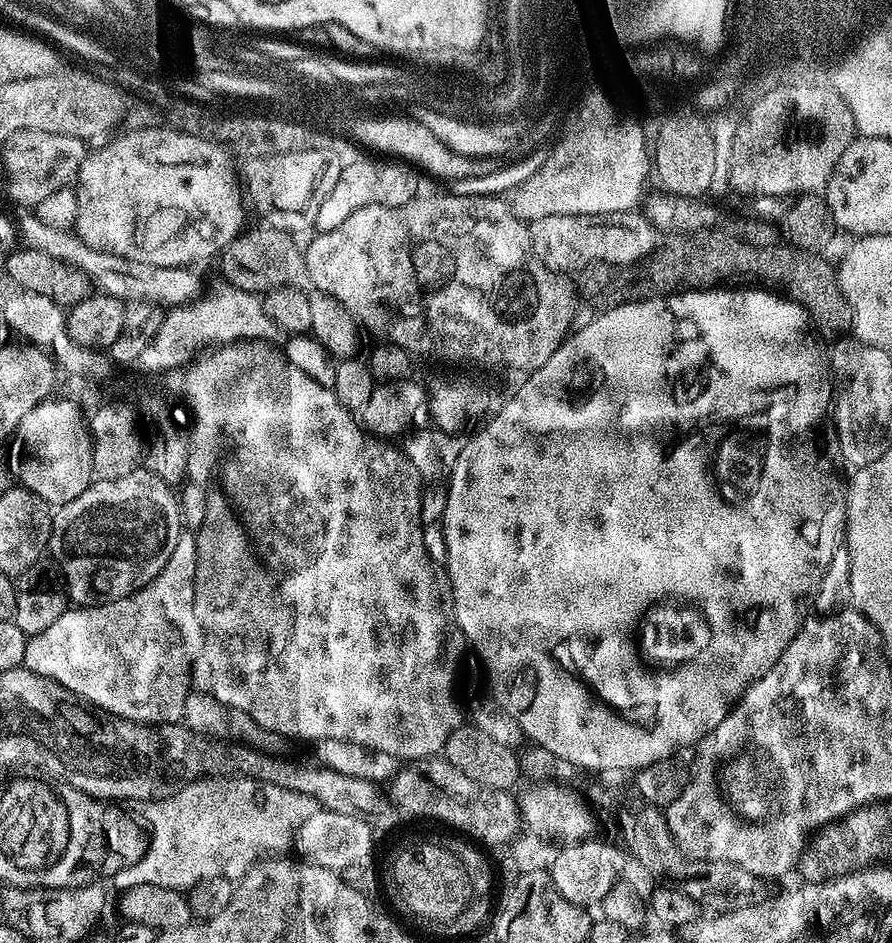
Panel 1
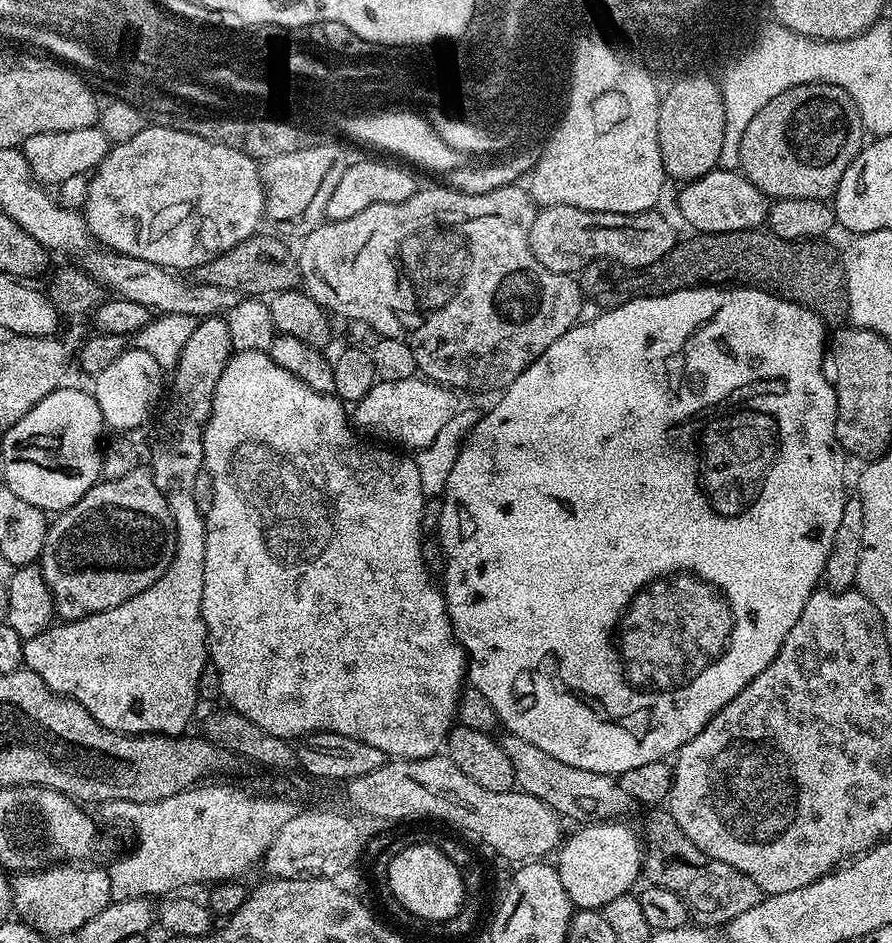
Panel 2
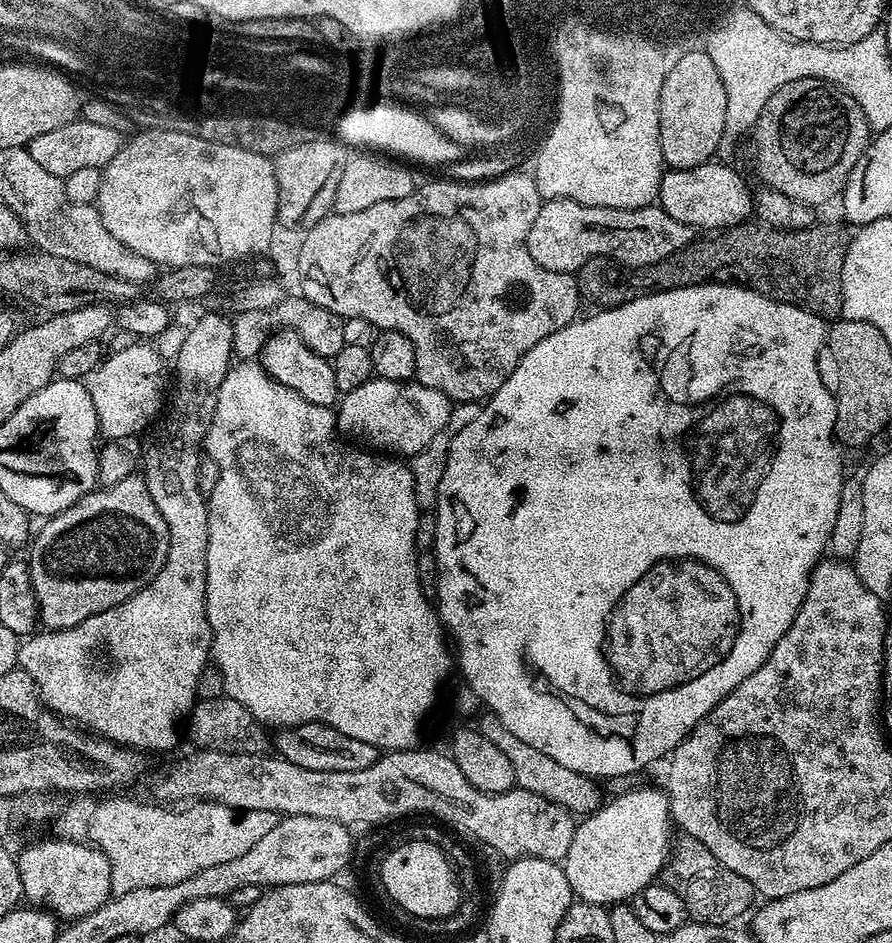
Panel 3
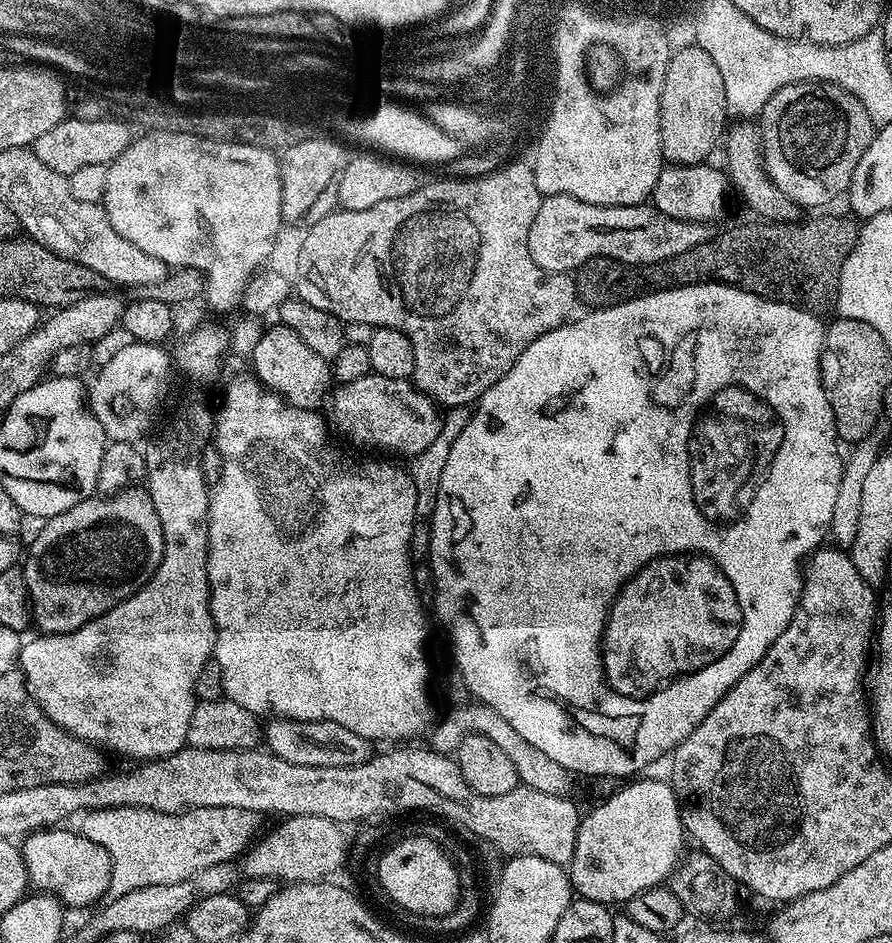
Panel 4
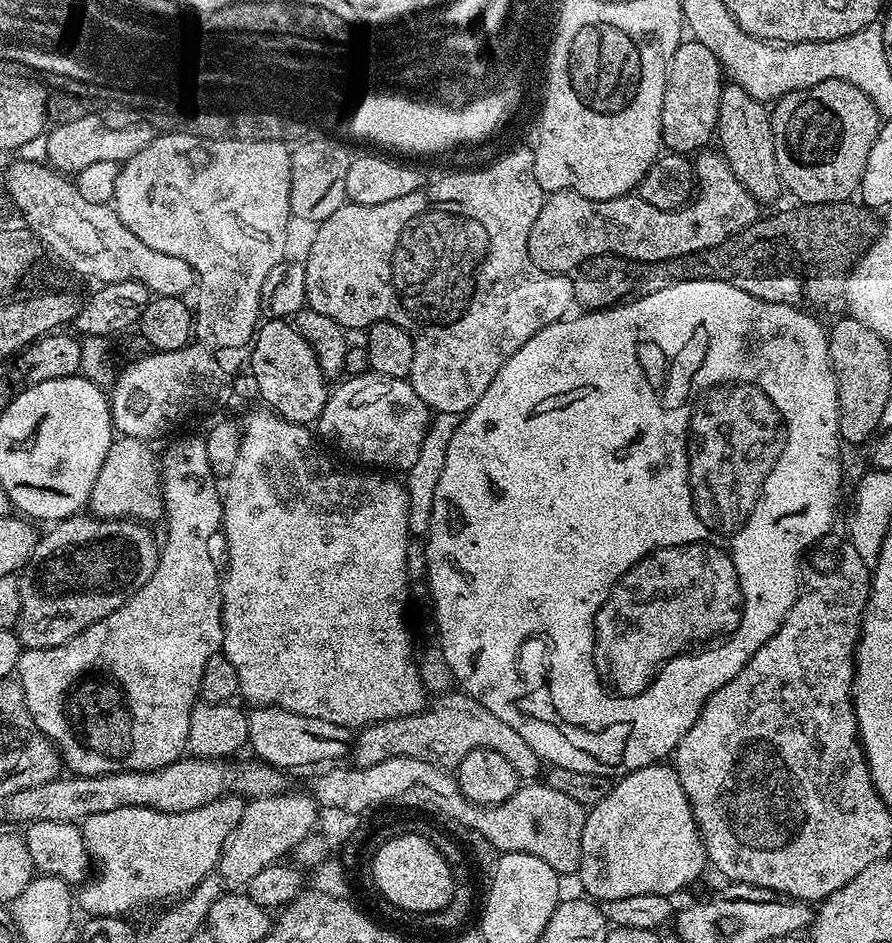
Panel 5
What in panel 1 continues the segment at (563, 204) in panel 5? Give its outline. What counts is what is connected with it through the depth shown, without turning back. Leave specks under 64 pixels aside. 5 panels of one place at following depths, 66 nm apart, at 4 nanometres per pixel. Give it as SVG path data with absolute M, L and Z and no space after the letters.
M643 211L611 212L610 214L550 214L550 218L538 218L528 224L528 233L532 243L532 252L551 272L565 274L579 273L581 268L596 260L611 264L637 264L651 252L655 252L662 236L655 224Z

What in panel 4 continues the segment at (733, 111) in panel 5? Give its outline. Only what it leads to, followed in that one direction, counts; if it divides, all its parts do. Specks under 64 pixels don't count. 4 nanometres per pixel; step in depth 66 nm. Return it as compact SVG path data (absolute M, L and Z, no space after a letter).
M738 120L727 129L724 136L726 146L726 174L733 186L738 190L745 204L766 222L784 223L795 220L799 215L799 207L792 200L786 198L786 194L774 185L770 178L768 168L765 166L764 137L761 127L750 120Z

